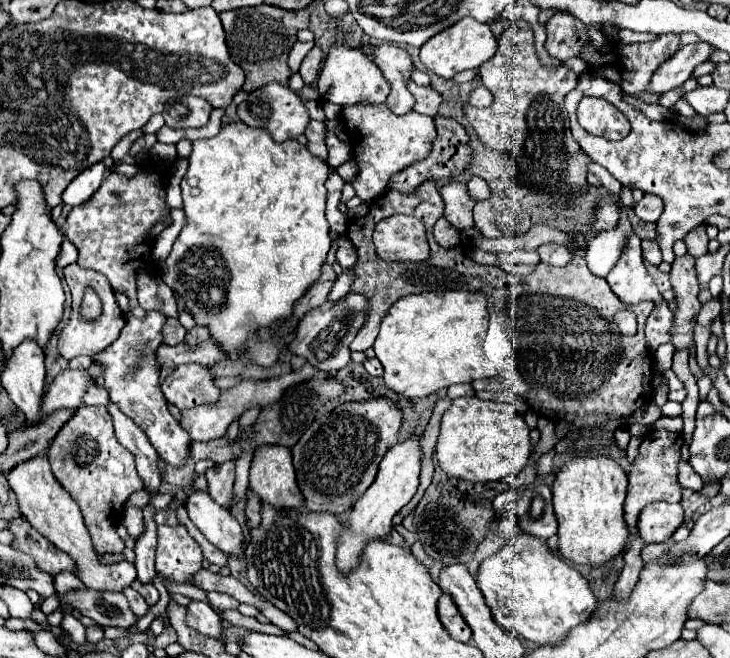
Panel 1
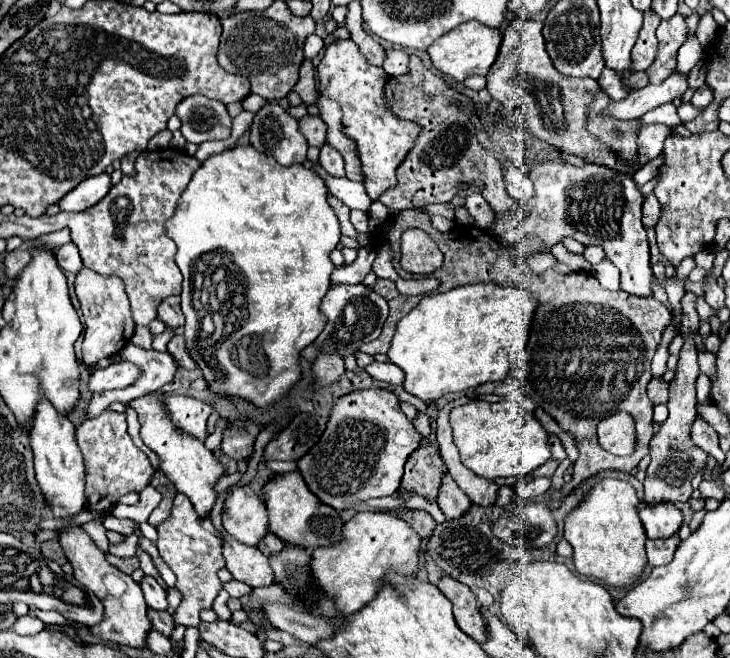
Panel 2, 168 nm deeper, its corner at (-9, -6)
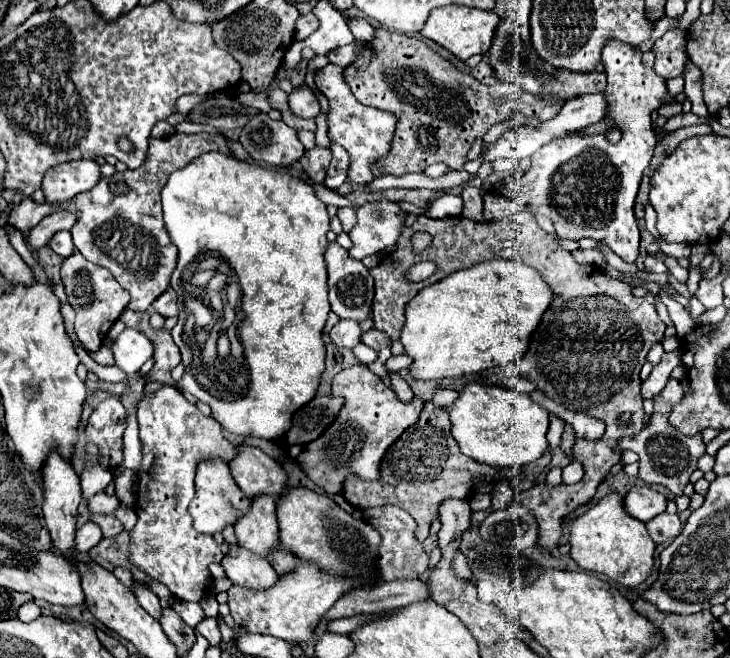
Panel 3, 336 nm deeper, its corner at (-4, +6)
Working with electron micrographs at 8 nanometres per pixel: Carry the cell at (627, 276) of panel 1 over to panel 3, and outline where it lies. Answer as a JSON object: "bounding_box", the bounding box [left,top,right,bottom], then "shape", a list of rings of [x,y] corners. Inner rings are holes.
{"bounding_box":[484,40,674,262],"shape":[[[608,40],[602,48],[602,64],[608,76],[604,92],[610,102],[606,118],[616,120],[616,128],[622,130],[622,140],[618,144],[610,144],[604,134],[598,134],[544,144],[532,154],[532,164],[522,178],[512,180],[502,192],[486,192],[484,220],[502,220],[504,198],[510,200],[508,204],[512,212],[528,210],[532,214],[548,216],[558,238],[600,238],[624,262],[636,262],[640,230],[634,216],[634,200],[642,174],[650,164],[652,150],[658,142],[652,130],[650,112],[664,103],[672,103],[674,98],[666,92],[666,80],[642,64],[642,52],[634,46],[620,44],[620,40]]]}

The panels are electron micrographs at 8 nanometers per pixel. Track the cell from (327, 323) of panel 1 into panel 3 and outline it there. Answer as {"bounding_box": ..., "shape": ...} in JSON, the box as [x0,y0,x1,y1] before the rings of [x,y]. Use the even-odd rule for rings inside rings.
{"bounding_box":[324,242,374,322],"shape":[[[332,242],[324,254],[326,258],[326,266],[328,266],[328,288],[330,288],[330,306],[332,312],[340,318],[340,320],[356,320],[356,322],[364,322],[370,318],[372,314],[372,300],[374,300],[374,278],[370,276],[368,268],[350,258],[348,252]]]}

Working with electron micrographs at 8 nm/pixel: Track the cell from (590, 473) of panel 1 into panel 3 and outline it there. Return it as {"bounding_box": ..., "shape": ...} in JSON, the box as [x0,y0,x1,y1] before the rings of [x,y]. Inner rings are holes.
{"bounding_box":[570,492,656,586],"shape":[[[618,492],[604,496],[596,506],[570,524],[570,546],[570,556],[582,570],[606,574],[624,586],[642,584],[654,566],[652,556],[656,544],[648,536],[644,522],[626,512],[624,498]]]}

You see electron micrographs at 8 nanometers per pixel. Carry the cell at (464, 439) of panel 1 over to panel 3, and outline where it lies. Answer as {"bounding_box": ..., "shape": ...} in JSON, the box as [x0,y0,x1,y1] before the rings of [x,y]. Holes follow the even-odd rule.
{"bounding_box":[448,384,548,466],"shape":[[[468,384],[448,408],[452,436],[462,454],[490,466],[524,466],[542,456],[548,448],[548,412],[530,400],[528,394],[500,386]]]}

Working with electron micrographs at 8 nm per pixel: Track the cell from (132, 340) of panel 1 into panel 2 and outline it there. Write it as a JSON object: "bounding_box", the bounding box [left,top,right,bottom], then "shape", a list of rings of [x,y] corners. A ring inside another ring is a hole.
{"bounding_box":[129,394,227,520],"shape":[[[147,394],[147,396],[135,398],[129,404],[139,414],[141,438],[143,438],[145,446],[149,446],[161,460],[161,472],[175,484],[175,488],[179,492],[189,496],[189,500],[193,502],[193,506],[199,514],[199,520],[209,518],[211,510],[215,506],[215,500],[217,500],[215,486],[217,486],[219,478],[225,476],[227,468],[215,458],[215,454],[203,442],[193,440],[191,436],[185,436],[183,432],[177,432],[177,428],[173,428],[169,414],[163,408],[163,400],[157,398],[157,394]]]}

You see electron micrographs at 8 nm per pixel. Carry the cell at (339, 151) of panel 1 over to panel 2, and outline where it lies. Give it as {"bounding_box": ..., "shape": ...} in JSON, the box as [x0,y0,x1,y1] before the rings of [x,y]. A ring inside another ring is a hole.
{"bounding_box":[319,146,345,176],"shape":[[[323,146],[321,148],[321,154],[319,154],[319,164],[323,166],[323,170],[331,176],[345,176],[345,170],[343,170],[343,160],[341,156],[337,156],[337,152],[333,152],[333,148],[327,148]]]}

